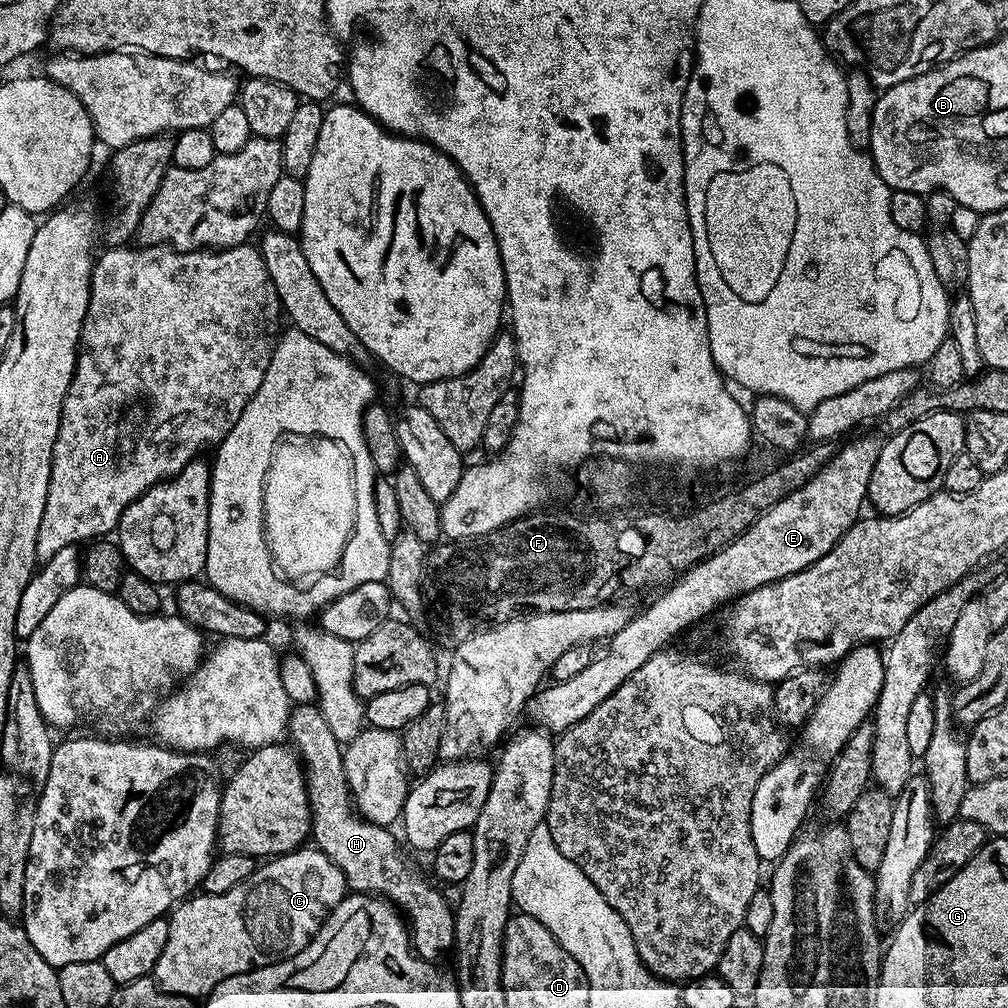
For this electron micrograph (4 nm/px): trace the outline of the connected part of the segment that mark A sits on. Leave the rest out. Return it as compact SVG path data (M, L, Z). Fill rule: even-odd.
M251 243L239 244L236 248L219 250L197 250L179 252L171 246L125 246L123 248L105 247L95 257L90 282L90 302L80 335L80 346L76 353L76 369L68 387L66 398L62 402L62 414L58 426L58 438L52 451L50 466L50 486L46 490L46 510L42 510L42 526L38 526L37 561L54 558L58 550L71 544L80 546L97 538L107 537L120 527L120 519L130 506L146 490L150 490L161 480L170 480L173 476L197 459L204 451L215 449L230 434L234 422L242 418L242 410L254 398L262 378L270 366L274 341L281 331L282 309L280 299L270 282L266 262L259 247Z

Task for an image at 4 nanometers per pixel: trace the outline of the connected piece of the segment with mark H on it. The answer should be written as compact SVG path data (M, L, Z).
M315 703L295 705L290 715L288 715L286 736L296 755L299 756L300 762L304 766L304 777L308 780L308 801L312 811L310 836L314 841L315 847L319 848L322 854L326 854L326 858L330 858L330 862L334 862L334 866L338 866L338 870L346 878L349 889L353 893L371 894L387 898L391 903L395 904L406 921L406 927L410 933L412 951L422 960L440 962L436 960L442 959L447 952L449 955L456 943L456 918L453 905L450 900L448 904L447 898L435 888L437 885L427 875L424 877L400 853L401 841L398 836L398 841L396 841L396 836L392 833L393 829L391 827L363 819L360 813L357 812L352 799L352 791L346 782L344 748L338 742L338 738L334 738L333 732L330 731L330 725L327 724L324 715L320 713L319 707Z

